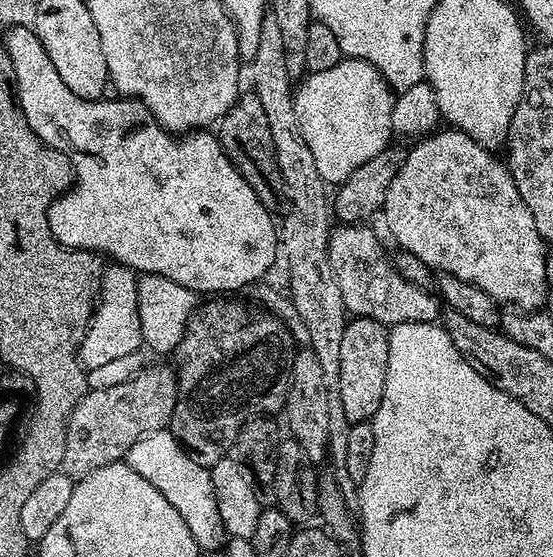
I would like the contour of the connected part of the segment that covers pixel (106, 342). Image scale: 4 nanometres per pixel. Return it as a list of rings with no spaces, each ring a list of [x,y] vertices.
[[[120,264],[106,265],[101,277],[101,292],[97,307],[93,312],[92,320],[89,321],[87,332],[81,341],[78,350],[78,358],[88,371],[93,372],[99,368],[105,368],[109,364],[131,355],[138,347],[142,347],[142,328],[139,323],[139,290],[137,288],[138,273],[129,266]]]

